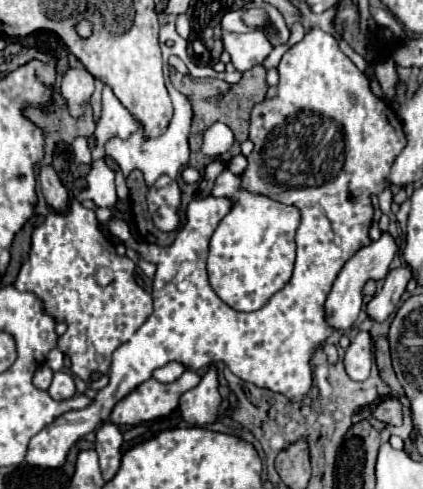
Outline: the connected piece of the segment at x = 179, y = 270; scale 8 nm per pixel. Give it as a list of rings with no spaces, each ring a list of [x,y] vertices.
[[[319,28],[309,30],[299,44],[291,46],[283,54],[277,72],[279,72],[277,96],[271,100],[263,100],[251,112],[249,140],[255,144],[255,148],[247,156],[249,166],[241,178],[247,190],[265,194],[277,202],[291,204],[301,210],[301,226],[295,234],[297,260],[291,280],[285,284],[285,288],[281,288],[281,292],[275,292],[269,298],[269,302],[255,312],[235,312],[215,294],[207,278],[205,260],[211,234],[231,208],[231,200],[227,198],[207,196],[201,200],[193,200],[185,210],[185,222],[175,242],[167,248],[133,240],[129,226],[123,220],[113,218],[107,224],[111,234],[117,236],[127,248],[133,248],[141,258],[145,258],[147,262],[155,262],[157,266],[153,278],[155,310],[147,318],[147,322],[131,336],[131,340],[113,352],[109,384],[97,392],[93,402],[83,410],[61,414],[57,420],[53,420],[49,426],[45,426],[39,434],[31,438],[25,458],[29,466],[39,468],[63,466],[69,448],[79,438],[83,438],[85,434],[93,432],[97,426],[107,422],[113,406],[123,396],[135,390],[141,382],[149,380],[153,370],[163,368],[165,364],[175,360],[191,370],[199,370],[213,362],[225,362],[227,368],[241,380],[261,388],[269,388],[273,392],[281,392],[293,402],[301,402],[309,392],[311,388],[309,360],[313,352],[333,334],[333,328],[325,318],[325,300],[343,264],[357,250],[371,244],[369,238],[369,226],[373,216],[371,196],[383,192],[389,186],[389,172],[393,160],[401,154],[407,140],[397,112],[383,98],[377,98],[373,94],[367,76],[361,70],[357,70],[357,66],[339,50],[339,44],[331,34]]]

